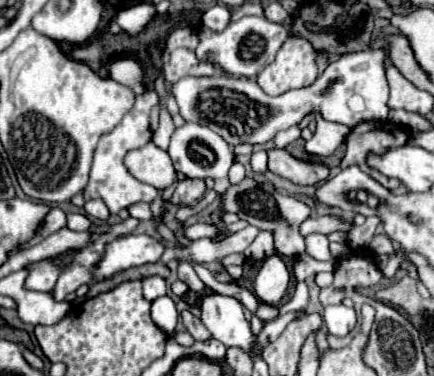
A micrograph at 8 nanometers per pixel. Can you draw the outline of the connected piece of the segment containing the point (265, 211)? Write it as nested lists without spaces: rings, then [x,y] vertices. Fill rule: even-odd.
[[[245,176],[239,184],[231,184],[227,188],[227,192],[221,198],[221,204],[223,204],[225,212],[237,214],[241,220],[247,220],[251,226],[255,226],[259,230],[273,232],[275,250],[279,254],[295,256],[295,254],[303,254],[305,252],[305,240],[299,234],[299,224],[305,218],[309,218],[311,208],[305,202],[301,202],[299,198],[287,196],[287,194],[279,194],[271,184],[255,182],[253,178]]]

